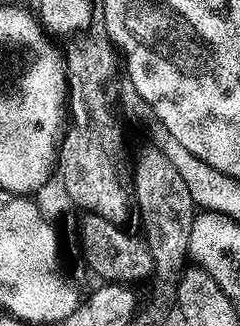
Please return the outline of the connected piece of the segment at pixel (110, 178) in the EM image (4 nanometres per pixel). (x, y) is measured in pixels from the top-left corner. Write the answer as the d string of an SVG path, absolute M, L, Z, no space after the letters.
M93 28L93 34L91 36L85 36L85 34L77 34L77 46L66 46L65 47L65 56L67 56L67 76L71 80L69 81L69 118L75 121L75 127L71 131L66 131L66 134L62 137L61 147L57 154L57 170L63 173L63 190L65 193L71 197L71 202L75 206L80 206L83 209L83 212L86 212L88 215L95 215L97 217L103 217L109 222L116 224L123 224L127 218L127 213L133 210L133 198L129 193L128 183L125 181L123 183L123 178L119 175L119 166L115 163L115 157L119 154L119 128L115 124L114 118L111 116L111 110L107 107L107 81L110 80L111 76L115 72L115 54L117 58L117 50L113 45L112 38L107 35L106 28Z

